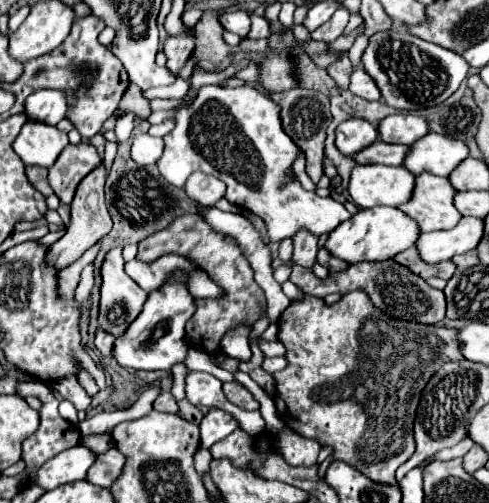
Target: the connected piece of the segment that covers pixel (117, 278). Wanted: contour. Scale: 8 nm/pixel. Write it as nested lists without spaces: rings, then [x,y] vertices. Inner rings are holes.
[[[113,247],[105,259],[103,259],[103,269],[101,269],[101,301],[99,301],[99,327],[105,329],[107,333],[119,337],[129,323],[133,323],[133,319],[141,313],[143,303],[147,299],[147,293],[125,273],[123,269],[123,257],[121,257],[121,249]]]

